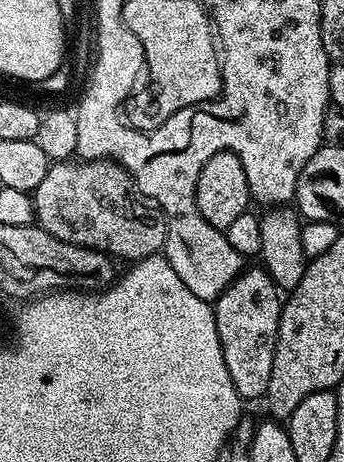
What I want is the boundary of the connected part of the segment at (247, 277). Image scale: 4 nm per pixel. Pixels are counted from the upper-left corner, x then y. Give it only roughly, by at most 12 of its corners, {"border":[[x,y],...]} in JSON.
{"border":[[245,268],[213,315],[231,384],[264,399],[282,295]]}

